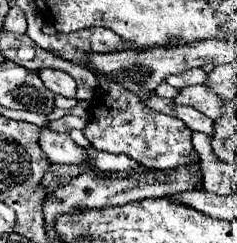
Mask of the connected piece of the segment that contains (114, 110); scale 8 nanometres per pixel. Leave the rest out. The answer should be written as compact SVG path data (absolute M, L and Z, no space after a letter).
M98 76L98 80L102 94L94 100L92 118L82 130L96 150L126 154L136 162L142 162L144 166L156 166L158 170L198 162L198 154L190 142L192 130L182 120L150 110L136 94L124 90L122 86L104 76Z

